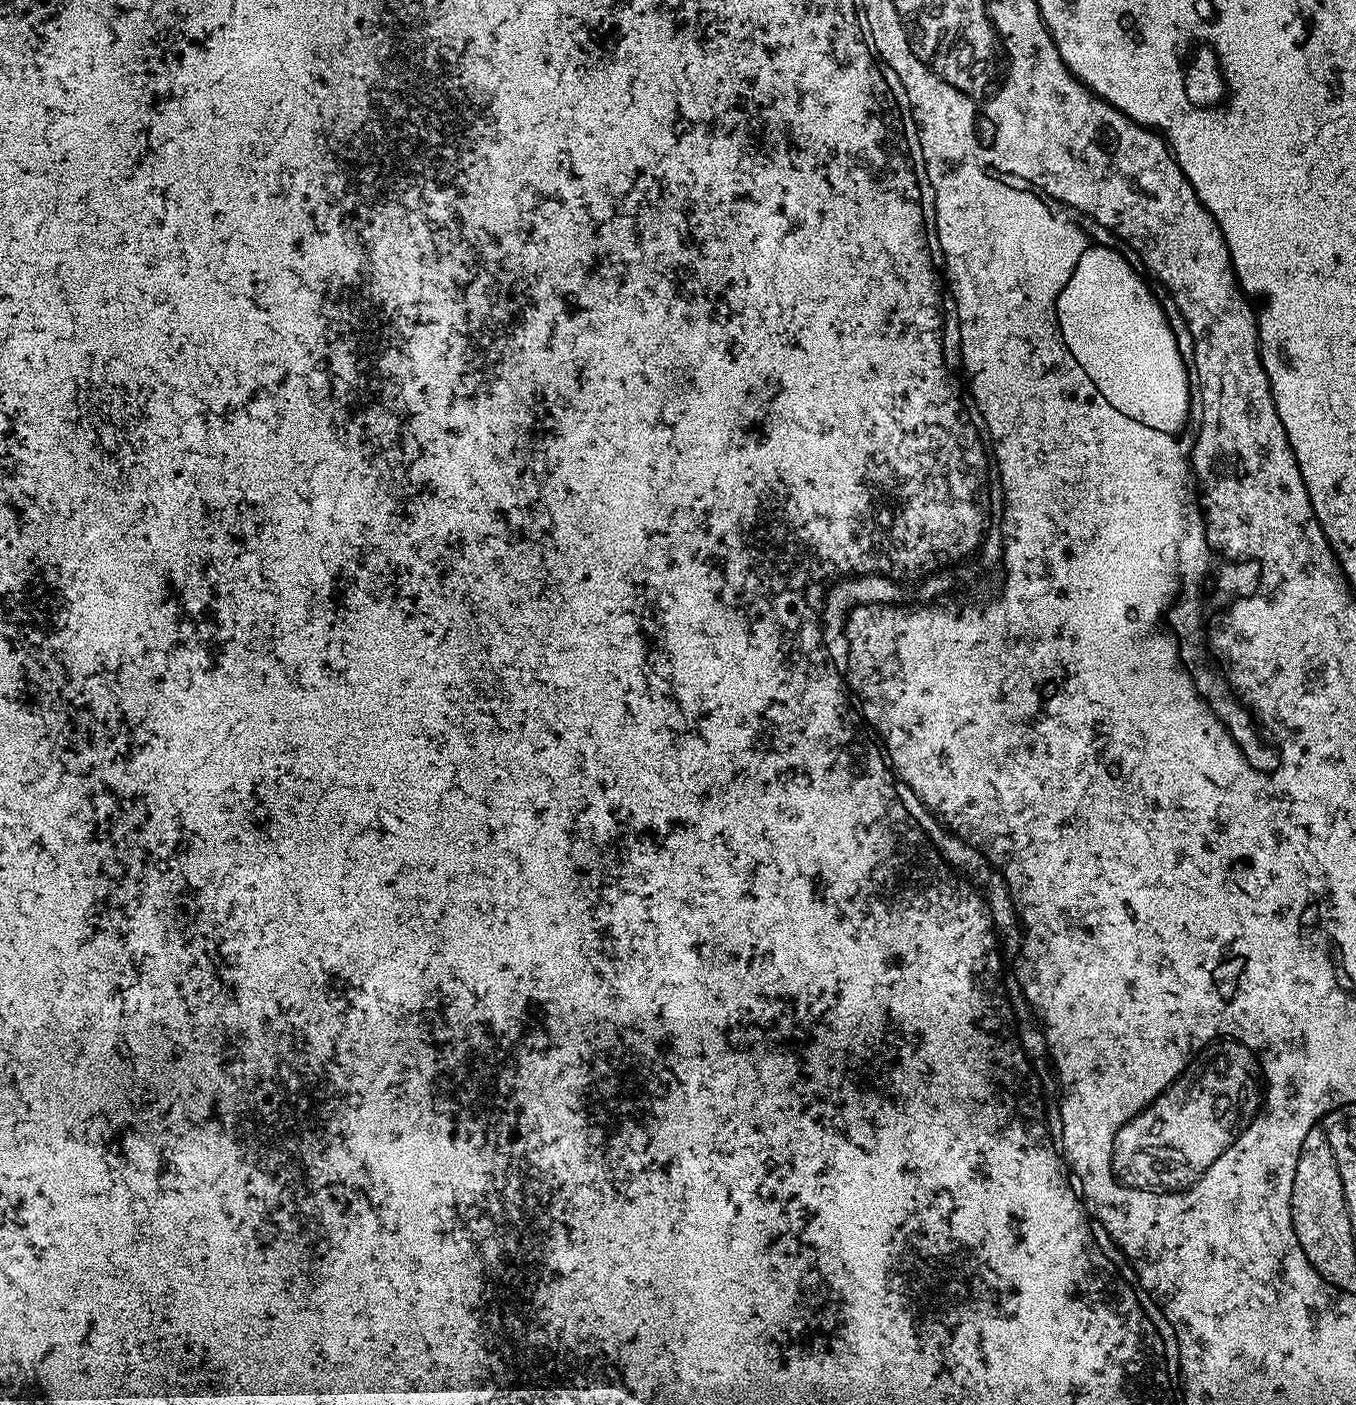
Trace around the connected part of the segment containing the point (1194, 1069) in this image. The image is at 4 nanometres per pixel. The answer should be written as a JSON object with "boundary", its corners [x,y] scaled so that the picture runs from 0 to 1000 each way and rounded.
{"boundary":[[[897,735],[897,737],[885,740],[879,749],[873,749],[873,757],[864,763],[864,769],[855,772],[855,777],[847,780],[820,806],[820,814],[817,814],[817,837],[820,837],[820,843],[826,848],[844,848],[844,851],[879,851],[879,848],[888,848],[888,837],[938,791],[935,783],[938,783],[938,769],[935,769],[935,760],[932,760],[932,746],[923,746],[912,735]]]}

